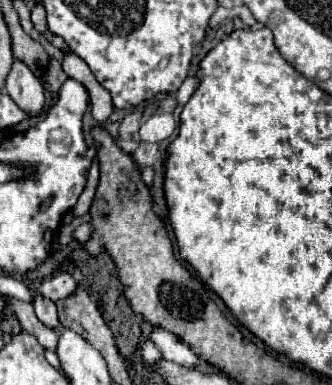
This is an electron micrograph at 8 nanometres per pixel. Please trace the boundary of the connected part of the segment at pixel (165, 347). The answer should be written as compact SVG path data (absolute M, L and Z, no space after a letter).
M154 328L152 334L150 334L150 340L160 350L164 360L182 364L186 368L194 368L194 366L200 364L200 358L178 336L166 332L164 328Z

